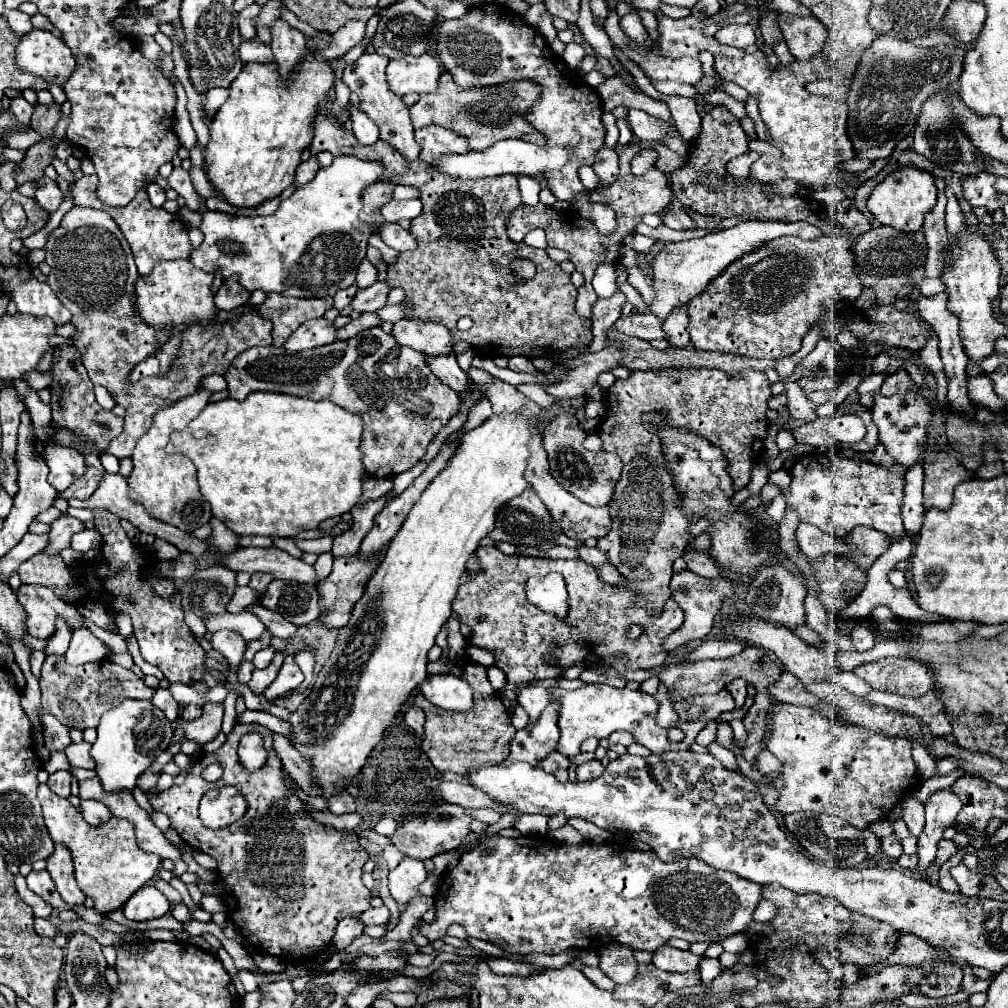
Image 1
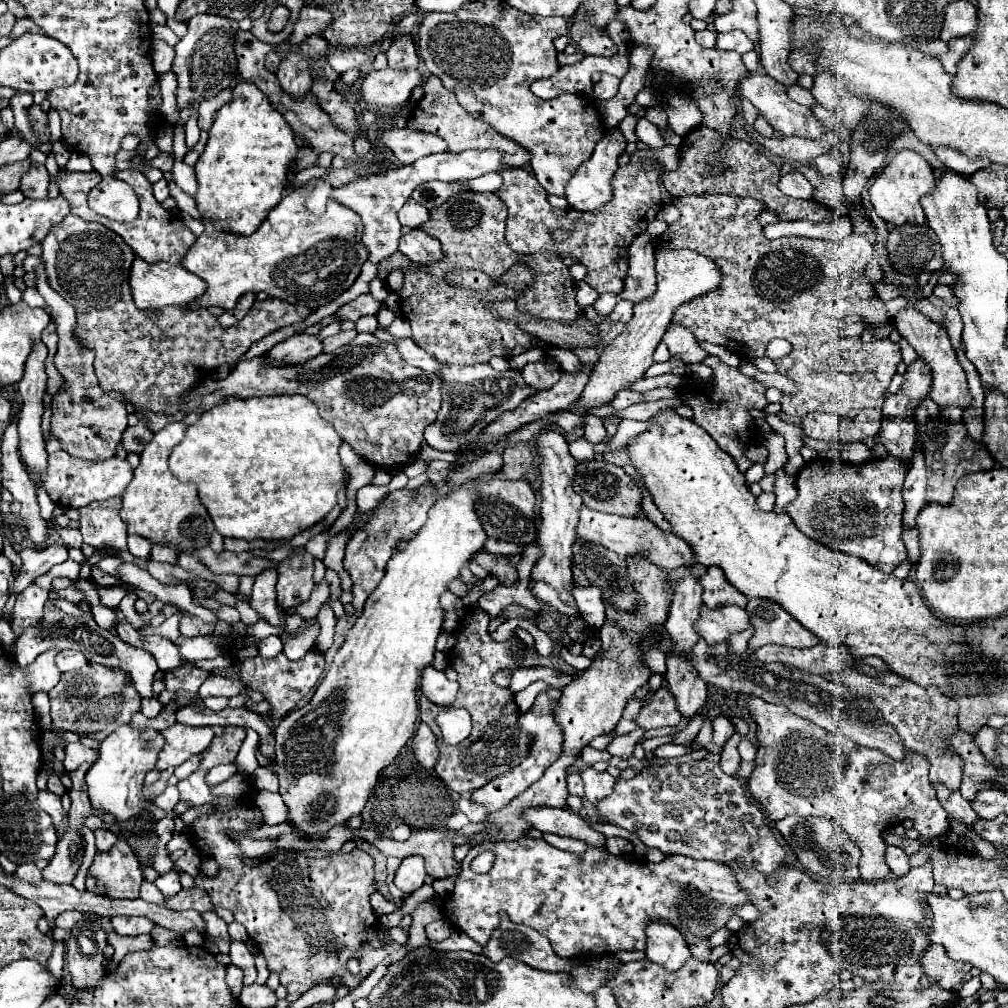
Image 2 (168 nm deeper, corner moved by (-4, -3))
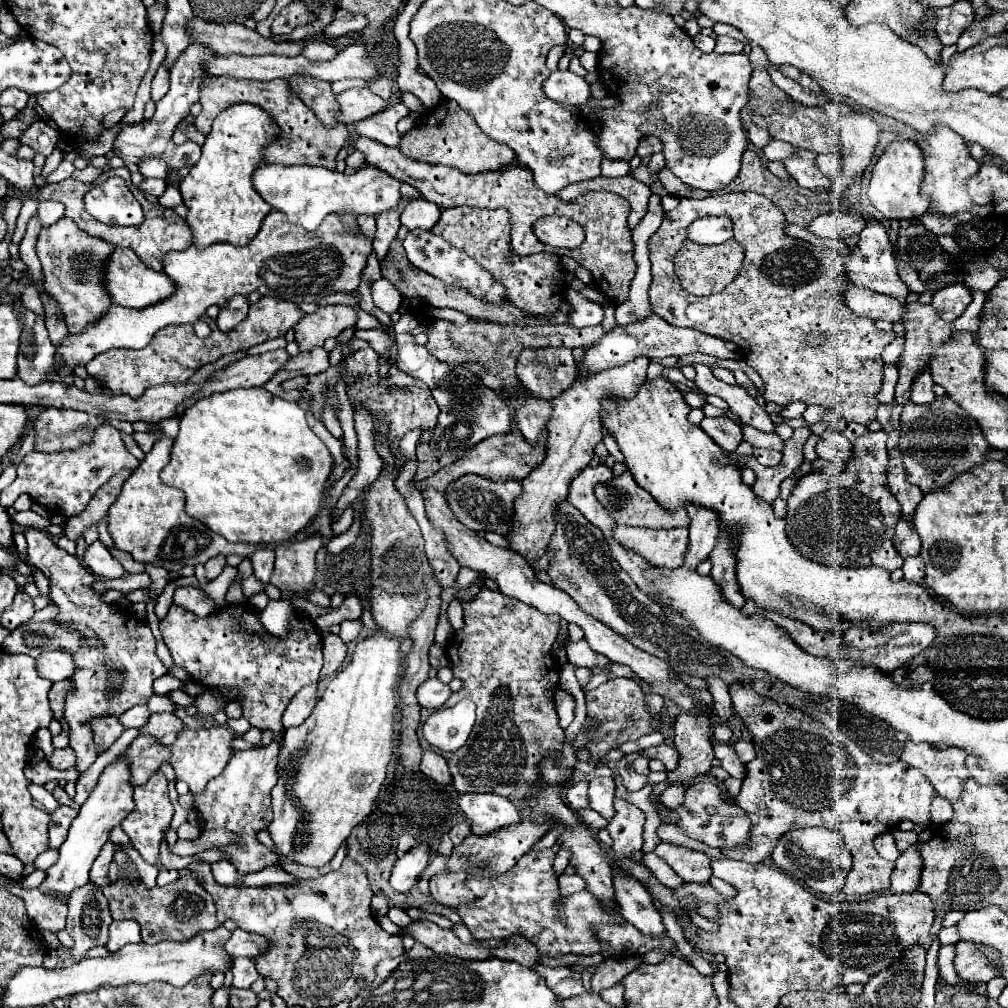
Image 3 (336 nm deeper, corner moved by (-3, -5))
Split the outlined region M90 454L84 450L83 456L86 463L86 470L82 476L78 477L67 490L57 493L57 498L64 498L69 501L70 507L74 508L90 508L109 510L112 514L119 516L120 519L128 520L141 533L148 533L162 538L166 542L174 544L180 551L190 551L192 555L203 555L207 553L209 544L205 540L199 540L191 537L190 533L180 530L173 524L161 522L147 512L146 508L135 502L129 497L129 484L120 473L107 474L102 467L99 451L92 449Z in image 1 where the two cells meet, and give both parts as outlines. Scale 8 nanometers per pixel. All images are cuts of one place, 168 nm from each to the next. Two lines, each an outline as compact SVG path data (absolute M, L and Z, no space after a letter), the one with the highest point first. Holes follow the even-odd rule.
M92 449L90 454L84 450L83 456L86 463L86 470L82 476L78 477L67 490L57 493L57 498L77 498L77 500L88 500L92 493L98 488L102 478L104 478L104 468L100 460L99 451Z
M104 473L104 478L98 485L98 488L92 493L92 496L88 500L77 500L77 498L69 498L70 507L74 508L90 508L90 509L103 509L109 510L112 514L119 516L120 519L128 520L131 522L137 530L140 530L141 533L148 533L156 536L157 538L162 538L166 542L174 544L177 546L180 551L190 551L192 555L203 555L207 553L209 544L205 540L199 540L197 538L191 537L190 533L180 530L177 526L173 524L161 522L157 520L154 516L151 516L147 512L146 508L135 502L129 497L129 484L127 479L124 479L120 473L116 474L107 474Z

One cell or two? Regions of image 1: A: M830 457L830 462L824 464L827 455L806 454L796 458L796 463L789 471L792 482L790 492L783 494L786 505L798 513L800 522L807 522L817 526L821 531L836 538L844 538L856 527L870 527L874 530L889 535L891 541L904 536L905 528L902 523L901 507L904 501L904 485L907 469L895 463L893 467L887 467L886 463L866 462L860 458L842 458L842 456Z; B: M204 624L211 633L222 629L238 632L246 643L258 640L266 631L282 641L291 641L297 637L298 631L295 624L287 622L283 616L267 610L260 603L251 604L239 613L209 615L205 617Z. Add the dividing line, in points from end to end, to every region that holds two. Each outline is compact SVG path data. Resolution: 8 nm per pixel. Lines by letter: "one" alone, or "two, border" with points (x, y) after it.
A: one
B: two, border (247, 609), (264, 624), (267, 630)

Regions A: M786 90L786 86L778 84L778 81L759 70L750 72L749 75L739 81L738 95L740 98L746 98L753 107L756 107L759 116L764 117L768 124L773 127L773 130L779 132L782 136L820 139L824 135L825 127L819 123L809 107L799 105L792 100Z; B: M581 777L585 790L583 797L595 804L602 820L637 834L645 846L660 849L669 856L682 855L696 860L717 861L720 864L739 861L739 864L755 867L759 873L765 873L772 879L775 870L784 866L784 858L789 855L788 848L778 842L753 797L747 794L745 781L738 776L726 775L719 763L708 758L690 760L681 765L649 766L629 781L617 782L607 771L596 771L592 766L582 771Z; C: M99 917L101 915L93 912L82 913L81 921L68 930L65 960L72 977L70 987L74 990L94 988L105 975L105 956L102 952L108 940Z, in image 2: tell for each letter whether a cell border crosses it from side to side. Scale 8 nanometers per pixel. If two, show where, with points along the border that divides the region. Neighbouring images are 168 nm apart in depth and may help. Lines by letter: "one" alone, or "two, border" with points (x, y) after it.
A: one
B: two, border (617, 782), (613, 785), (611, 792), (595, 804)
C: one

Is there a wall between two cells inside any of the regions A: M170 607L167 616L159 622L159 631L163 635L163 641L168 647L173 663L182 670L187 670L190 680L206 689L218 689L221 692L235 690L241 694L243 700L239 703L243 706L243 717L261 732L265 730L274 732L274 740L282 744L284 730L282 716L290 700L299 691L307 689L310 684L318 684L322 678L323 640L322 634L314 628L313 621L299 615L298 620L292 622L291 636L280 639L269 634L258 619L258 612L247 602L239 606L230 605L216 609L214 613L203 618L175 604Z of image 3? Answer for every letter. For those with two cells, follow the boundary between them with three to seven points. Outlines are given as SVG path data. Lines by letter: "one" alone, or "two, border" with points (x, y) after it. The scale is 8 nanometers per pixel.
A: one

